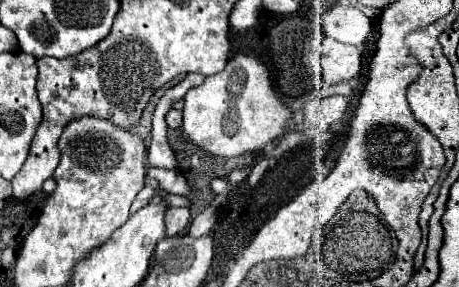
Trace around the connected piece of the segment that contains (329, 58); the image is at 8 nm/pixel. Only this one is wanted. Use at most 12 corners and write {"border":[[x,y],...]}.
{"border":[[324,38],[324,84],[348,82],[360,72],[360,50]]}

